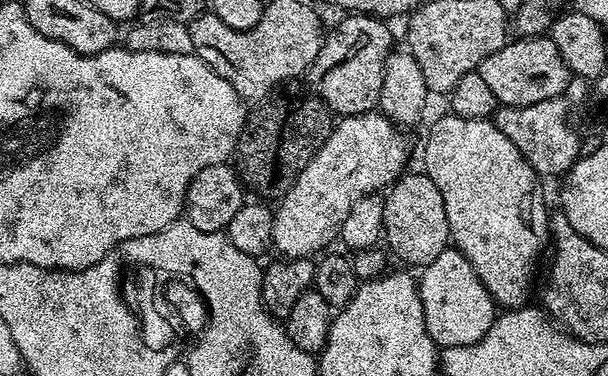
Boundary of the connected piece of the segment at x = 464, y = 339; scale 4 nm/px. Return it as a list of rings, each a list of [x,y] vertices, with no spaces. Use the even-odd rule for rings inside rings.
[[[449,246],[434,258],[434,262],[423,265],[421,276],[418,276],[418,287],[420,289],[420,301],[422,302],[422,314],[426,318],[426,330],[430,338],[441,349],[453,348],[454,346],[470,346],[478,342],[490,330],[490,326],[496,321],[498,305],[492,299],[486,286],[482,286],[482,278],[474,274],[474,266],[461,254],[459,248]]]

